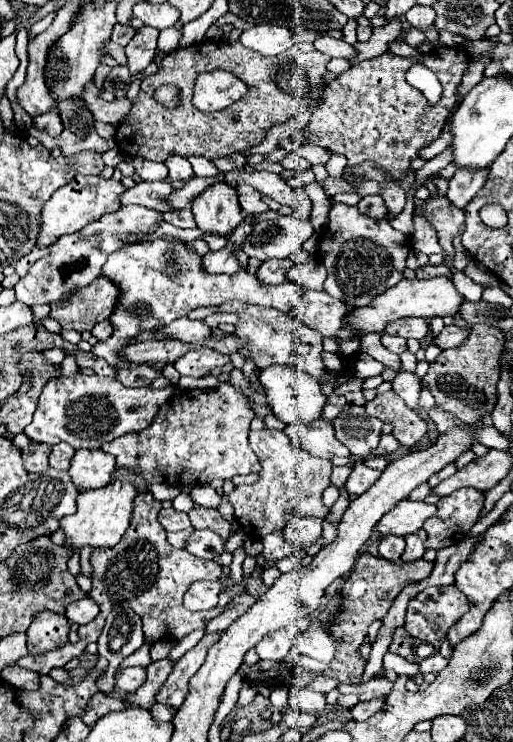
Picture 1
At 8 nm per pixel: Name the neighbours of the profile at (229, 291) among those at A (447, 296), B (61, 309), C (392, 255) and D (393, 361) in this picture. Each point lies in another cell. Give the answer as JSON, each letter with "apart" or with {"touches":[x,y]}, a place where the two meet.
{"A":{"touches":[341,323]},"B":{"touches":[118,292]},"C":{"touches":[337,298]},"D":"apart"}

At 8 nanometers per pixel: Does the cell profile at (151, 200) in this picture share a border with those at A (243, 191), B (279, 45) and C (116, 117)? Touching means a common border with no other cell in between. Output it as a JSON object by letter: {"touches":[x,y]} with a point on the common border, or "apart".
{"A":"apart","B":"apart","C":"apart"}

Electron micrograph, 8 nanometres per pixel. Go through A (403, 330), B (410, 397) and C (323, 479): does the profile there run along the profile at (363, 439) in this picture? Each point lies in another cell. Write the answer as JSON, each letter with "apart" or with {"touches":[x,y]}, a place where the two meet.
{"A":"apart","B":"apart","C":"apart"}

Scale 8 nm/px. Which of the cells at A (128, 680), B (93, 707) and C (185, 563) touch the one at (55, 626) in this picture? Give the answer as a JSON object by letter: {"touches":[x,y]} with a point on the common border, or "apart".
{"A":"apart","B":"apart","C":{"touches":[48,652]}}

